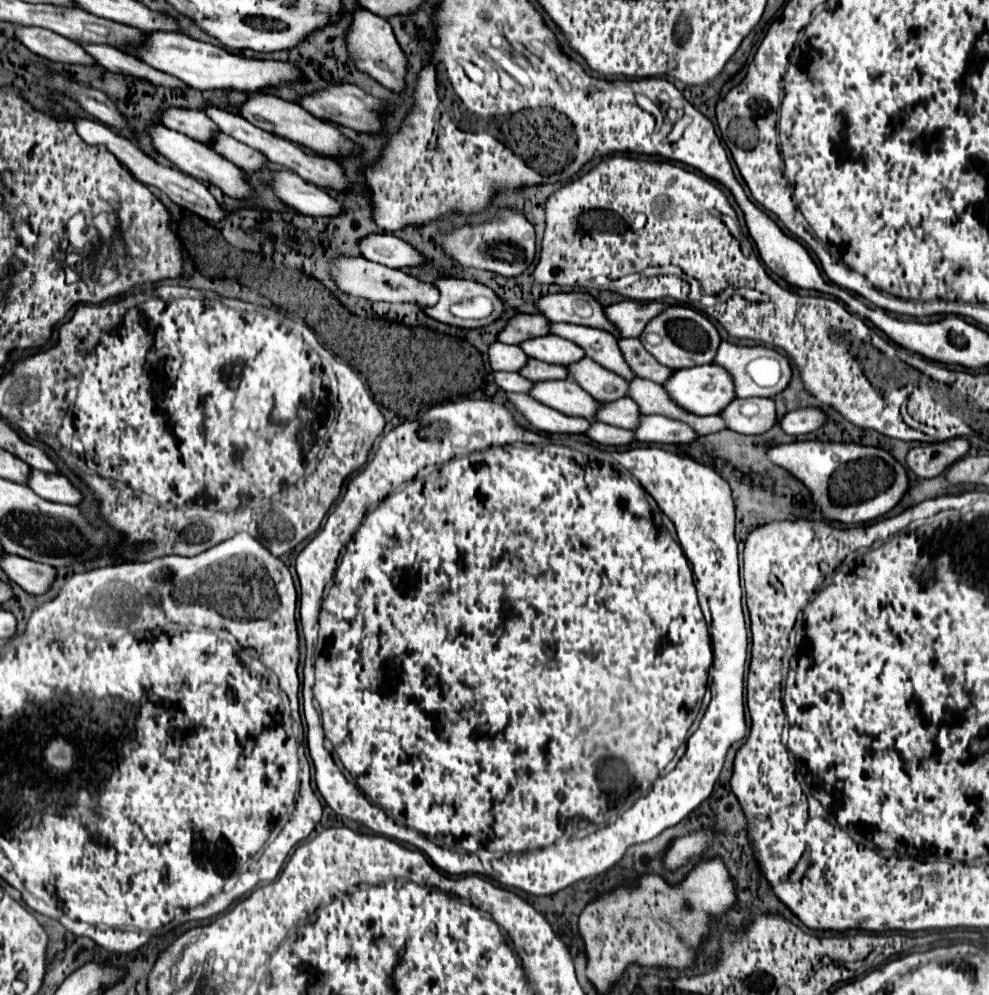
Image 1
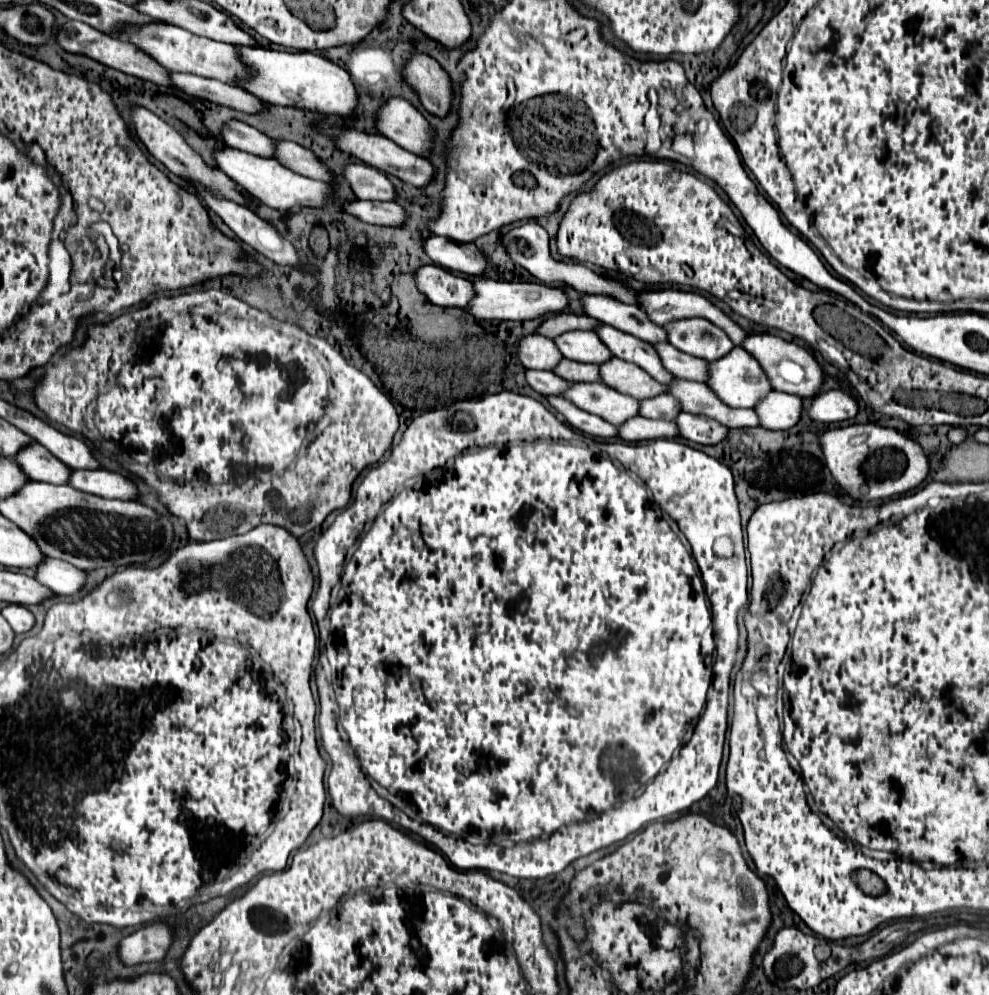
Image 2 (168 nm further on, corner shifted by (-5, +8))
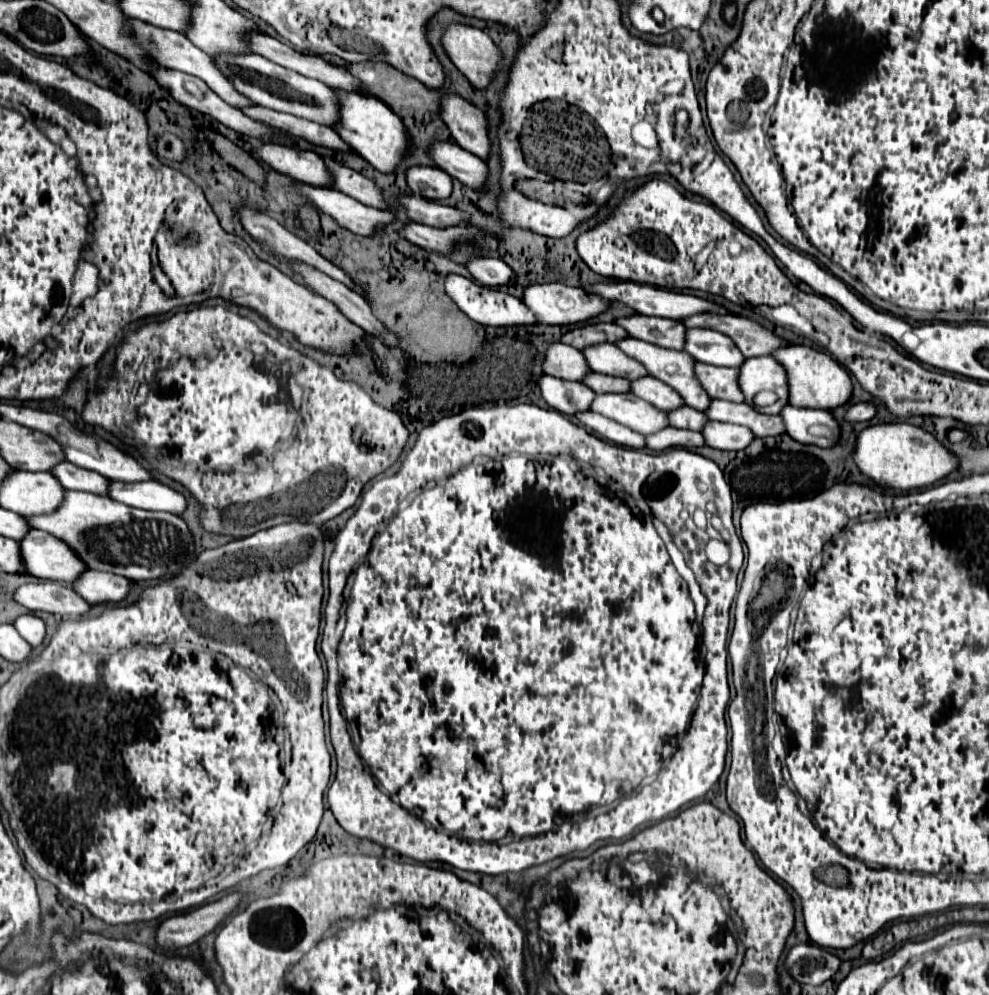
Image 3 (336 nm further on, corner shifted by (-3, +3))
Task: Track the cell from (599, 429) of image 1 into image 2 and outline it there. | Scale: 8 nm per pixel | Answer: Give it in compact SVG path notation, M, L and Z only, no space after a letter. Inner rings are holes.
M636 416L620 426L620 438L628 442L646 442L656 438L678 438L680 430L668 420L650 420Z

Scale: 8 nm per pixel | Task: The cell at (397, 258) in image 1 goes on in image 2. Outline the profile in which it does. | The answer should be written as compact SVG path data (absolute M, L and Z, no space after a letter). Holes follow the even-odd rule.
M430 236L424 240L426 254L442 268L464 272L470 276L484 276L488 260L476 244L460 244L444 236Z

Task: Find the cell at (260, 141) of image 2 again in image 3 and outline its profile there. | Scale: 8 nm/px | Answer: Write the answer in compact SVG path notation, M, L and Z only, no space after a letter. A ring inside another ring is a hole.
M264 143L258 147L258 159L270 165L274 171L292 177L294 181L316 187L330 187L330 177L322 163L322 157L314 151L300 151L278 143Z

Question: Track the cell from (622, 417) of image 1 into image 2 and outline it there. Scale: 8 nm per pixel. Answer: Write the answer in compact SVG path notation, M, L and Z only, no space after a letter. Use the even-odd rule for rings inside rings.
M662 394L662 396L640 402L640 416L646 416L646 418L674 420L674 416L680 412L682 412L680 402L672 394Z

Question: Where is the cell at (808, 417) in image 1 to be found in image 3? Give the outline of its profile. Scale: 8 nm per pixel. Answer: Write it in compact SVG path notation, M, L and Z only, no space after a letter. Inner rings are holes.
M856 403L846 409L842 421L868 421L874 417L874 413L876 413L874 403Z

